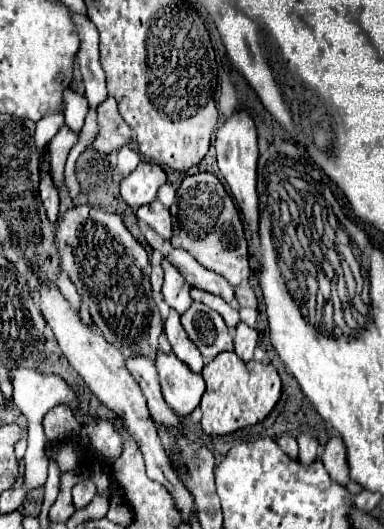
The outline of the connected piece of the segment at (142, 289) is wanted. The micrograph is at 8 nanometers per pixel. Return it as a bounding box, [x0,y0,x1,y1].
[54,204,162,358]

